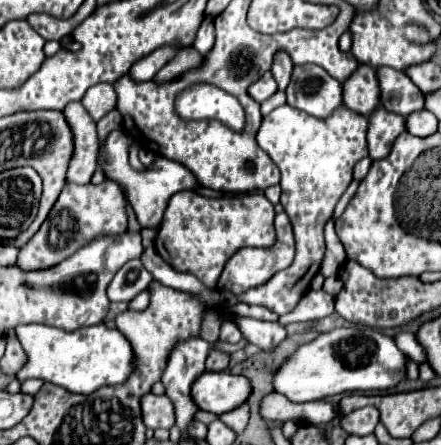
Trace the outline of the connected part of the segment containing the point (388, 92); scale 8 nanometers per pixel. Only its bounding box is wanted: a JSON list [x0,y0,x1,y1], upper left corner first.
[377,68,423,116]

